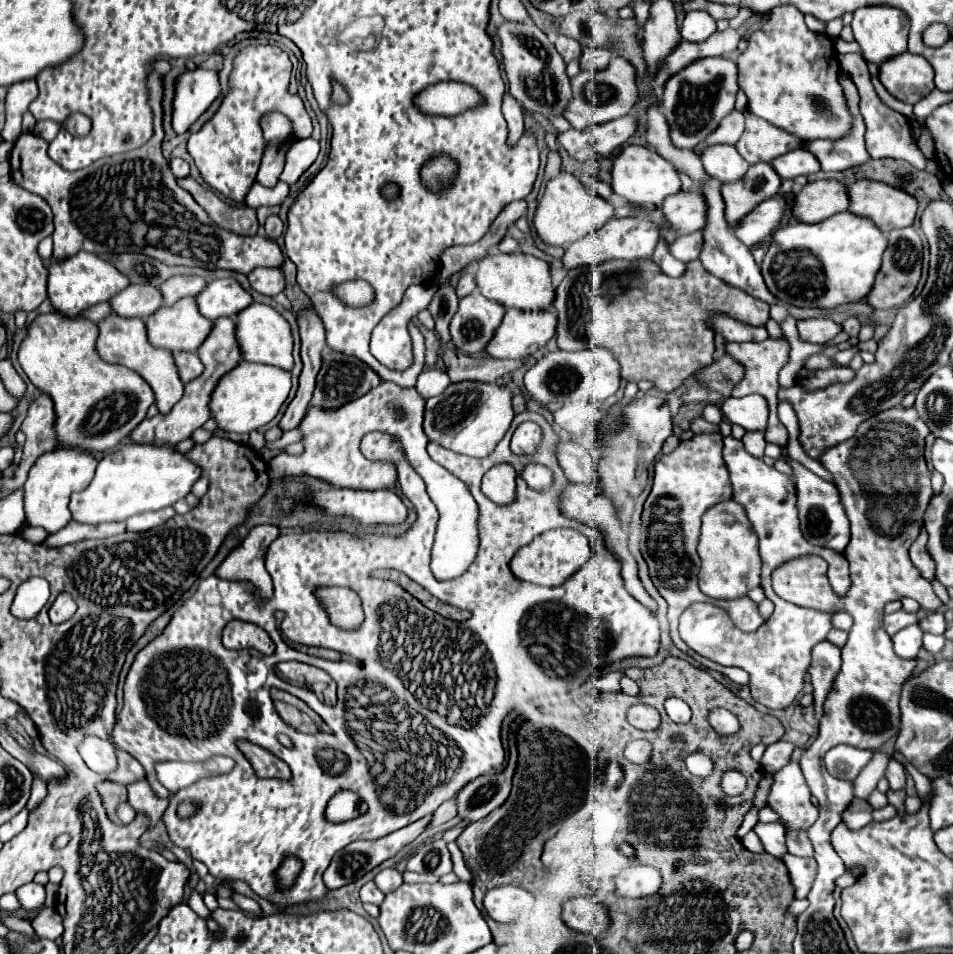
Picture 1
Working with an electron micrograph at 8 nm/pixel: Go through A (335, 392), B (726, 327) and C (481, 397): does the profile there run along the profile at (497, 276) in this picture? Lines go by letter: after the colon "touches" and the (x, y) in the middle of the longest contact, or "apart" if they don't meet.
A: apart
B: apart
C: apart

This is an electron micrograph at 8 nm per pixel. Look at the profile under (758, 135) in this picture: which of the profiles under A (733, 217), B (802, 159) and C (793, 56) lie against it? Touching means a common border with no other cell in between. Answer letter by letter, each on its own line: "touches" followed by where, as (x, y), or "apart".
A: touches (760, 162)
B: touches (783, 153)
C: touches (775, 125)

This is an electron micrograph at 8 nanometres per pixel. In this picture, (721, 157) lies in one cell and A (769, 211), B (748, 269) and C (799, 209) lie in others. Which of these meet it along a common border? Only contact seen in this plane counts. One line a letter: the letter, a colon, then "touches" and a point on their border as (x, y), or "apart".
A: apart
B: touches (716, 178)
C: apart

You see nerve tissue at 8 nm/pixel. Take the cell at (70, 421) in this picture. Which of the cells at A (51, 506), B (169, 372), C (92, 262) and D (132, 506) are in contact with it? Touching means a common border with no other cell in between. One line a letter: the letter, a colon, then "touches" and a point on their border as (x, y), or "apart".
A: touches (78, 447)
B: touches (122, 364)
C: touches (67, 316)
D: touches (115, 447)

